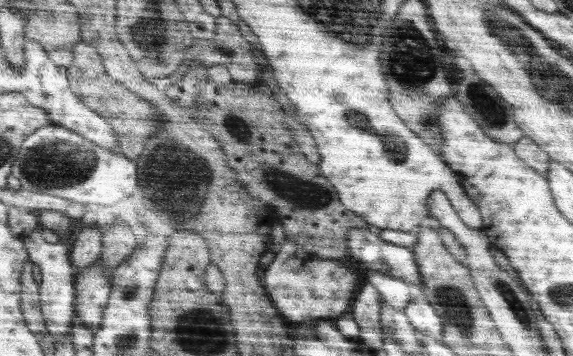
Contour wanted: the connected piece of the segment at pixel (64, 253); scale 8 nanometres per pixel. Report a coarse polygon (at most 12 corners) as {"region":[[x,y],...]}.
{"region":[[42,228],[24,238],[42,274],[41,314],[52,338],[75,312],[70,241],[50,244]]}

